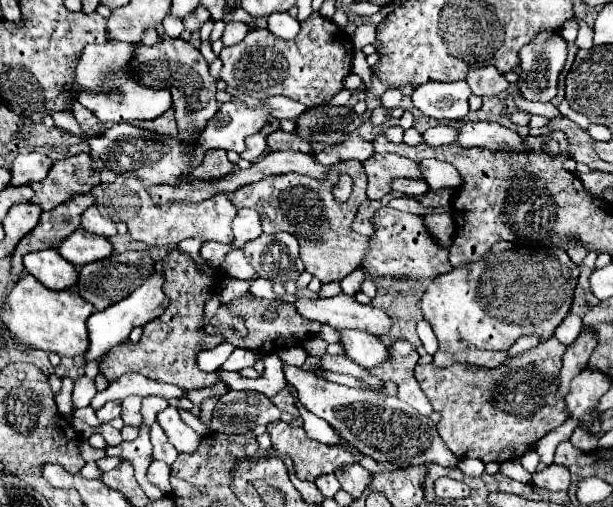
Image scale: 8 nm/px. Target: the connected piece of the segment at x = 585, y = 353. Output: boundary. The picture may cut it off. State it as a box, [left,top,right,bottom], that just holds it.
[556,328,596,400]

